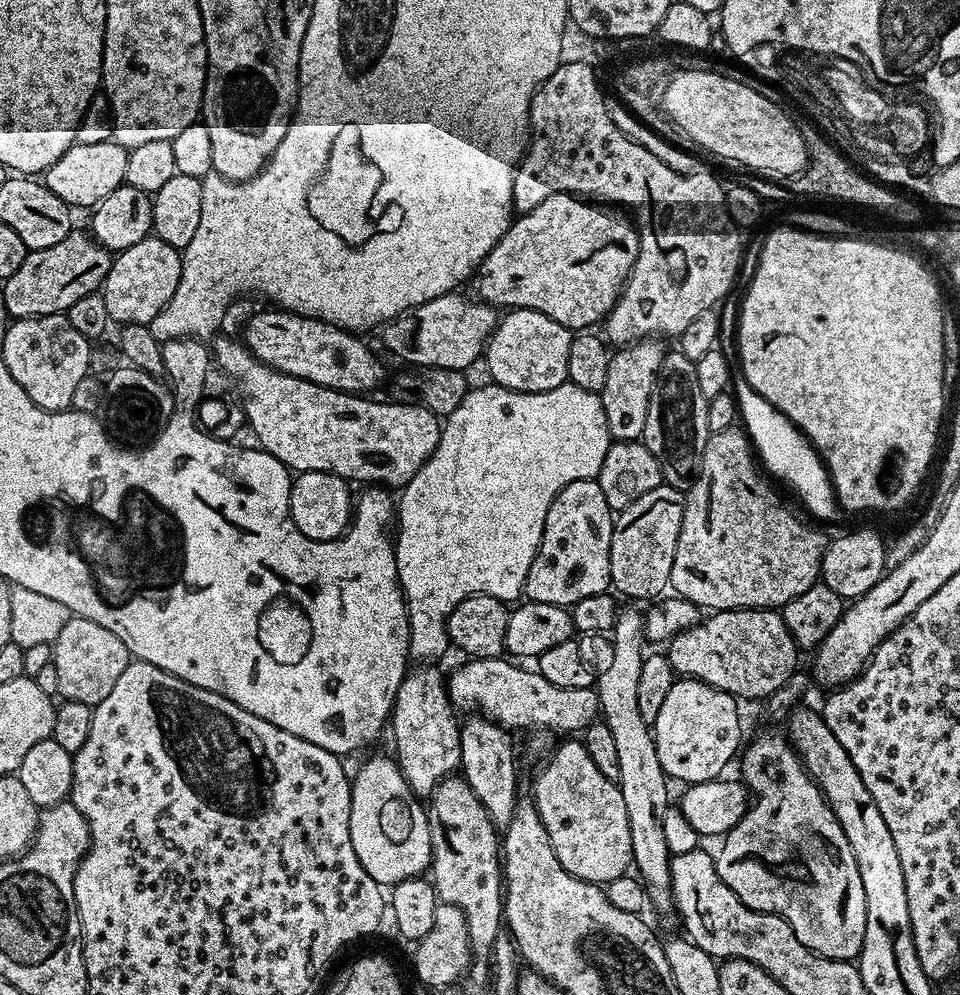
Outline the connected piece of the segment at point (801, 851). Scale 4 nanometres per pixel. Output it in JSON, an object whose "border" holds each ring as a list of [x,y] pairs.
{"border":[[[764,732],[747,748],[748,745],[743,749],[742,759],[739,761],[739,764],[741,763],[741,774],[739,773],[739,775],[749,793],[754,794],[755,799],[745,808],[744,817],[723,837],[724,845],[721,846],[720,853],[718,851],[715,853],[716,869],[722,882],[726,882],[726,886],[730,886],[730,890],[734,890],[734,894],[738,894],[738,898],[747,908],[753,908],[756,912],[772,912],[775,916],[780,916],[791,924],[796,929],[798,942],[802,942],[810,951],[817,952],[819,956],[825,956],[831,960],[855,961],[862,950],[862,942],[866,934],[866,922],[868,921],[866,918],[866,890],[862,890],[858,862],[854,862],[854,850],[850,850],[850,842],[846,842],[846,834],[842,834],[842,826],[837,822],[836,815],[832,813],[831,806],[824,800],[820,788],[804,769],[804,764],[797,756],[796,749],[792,747],[787,735],[780,733],[779,736],[776,732]]]}

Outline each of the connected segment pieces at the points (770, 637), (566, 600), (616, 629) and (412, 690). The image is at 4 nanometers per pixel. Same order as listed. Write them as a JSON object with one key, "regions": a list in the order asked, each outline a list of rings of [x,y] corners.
{"regions":[[[[734,608],[716,610],[709,616],[712,616],[709,620],[707,617],[703,622],[688,628],[685,632],[679,632],[667,641],[666,655],[677,677],[704,680],[710,686],[744,701],[756,700],[759,696],[761,698],[771,696],[774,690],[778,690],[778,686],[786,683],[793,672],[797,671],[798,649],[779,611],[767,608]]],[[[599,479],[570,482],[550,502],[542,538],[526,574],[523,595],[534,602],[546,602],[568,608],[590,598],[590,594],[608,592],[610,578],[610,542],[614,510],[602,494]]],[[[621,607],[616,614],[616,623],[610,633],[612,661],[599,673],[594,685],[599,698],[602,723],[614,734],[618,749],[618,778],[622,802],[626,802],[626,818],[630,822],[632,864],[646,891],[651,907],[660,912],[672,912],[672,856],[666,846],[662,831],[662,814],[670,806],[668,784],[670,777],[658,762],[658,750],[653,729],[638,714],[638,674],[642,674],[645,657],[644,616],[632,608]]],[[[416,666],[405,675],[398,686],[390,727],[396,743],[394,759],[417,797],[427,797],[459,769],[461,721],[456,716],[457,709],[448,697],[445,673],[440,673],[436,666]]]]}

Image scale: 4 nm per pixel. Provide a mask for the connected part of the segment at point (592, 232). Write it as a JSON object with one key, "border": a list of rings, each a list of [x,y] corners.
{"border":[[[559,192],[538,202],[534,210],[513,219],[506,234],[502,234],[494,250],[486,254],[486,258],[476,269],[470,285],[477,292],[473,293],[483,303],[491,304],[497,309],[529,308],[546,314],[573,332],[588,330],[599,325],[616,305],[616,299],[624,289],[628,275],[632,273],[639,249],[640,235],[636,232],[635,223],[623,211],[589,202],[573,196],[571,192]]]}

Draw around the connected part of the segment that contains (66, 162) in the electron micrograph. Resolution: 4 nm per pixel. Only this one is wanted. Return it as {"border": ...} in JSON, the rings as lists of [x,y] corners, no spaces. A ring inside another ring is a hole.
{"border":[[[113,139],[94,142],[94,146],[75,143],[70,150],[66,150],[66,154],[62,154],[62,158],[58,158],[58,162],[54,162],[54,166],[50,166],[43,173],[42,183],[73,209],[95,209],[102,202],[102,198],[106,198],[106,194],[114,194],[114,190],[118,190],[125,183],[128,153],[129,149]]]}

